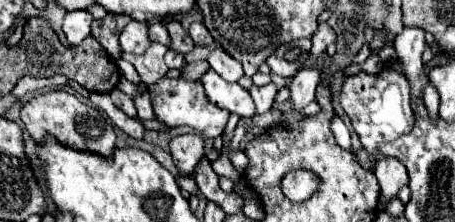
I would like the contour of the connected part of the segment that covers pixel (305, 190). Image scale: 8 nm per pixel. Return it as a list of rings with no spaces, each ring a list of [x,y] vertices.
[[[290,171],[282,180],[284,195],[292,202],[302,202],[316,191],[316,177],[310,171]]]

